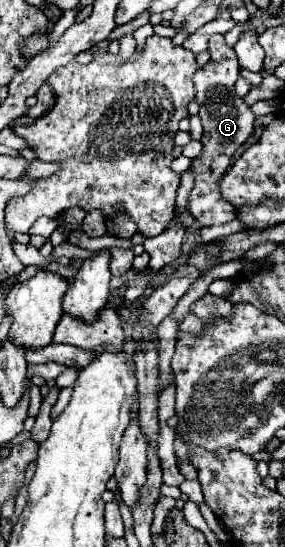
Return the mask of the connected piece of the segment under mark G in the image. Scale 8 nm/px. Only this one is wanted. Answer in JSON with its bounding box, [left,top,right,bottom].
[188,35,254,225]

